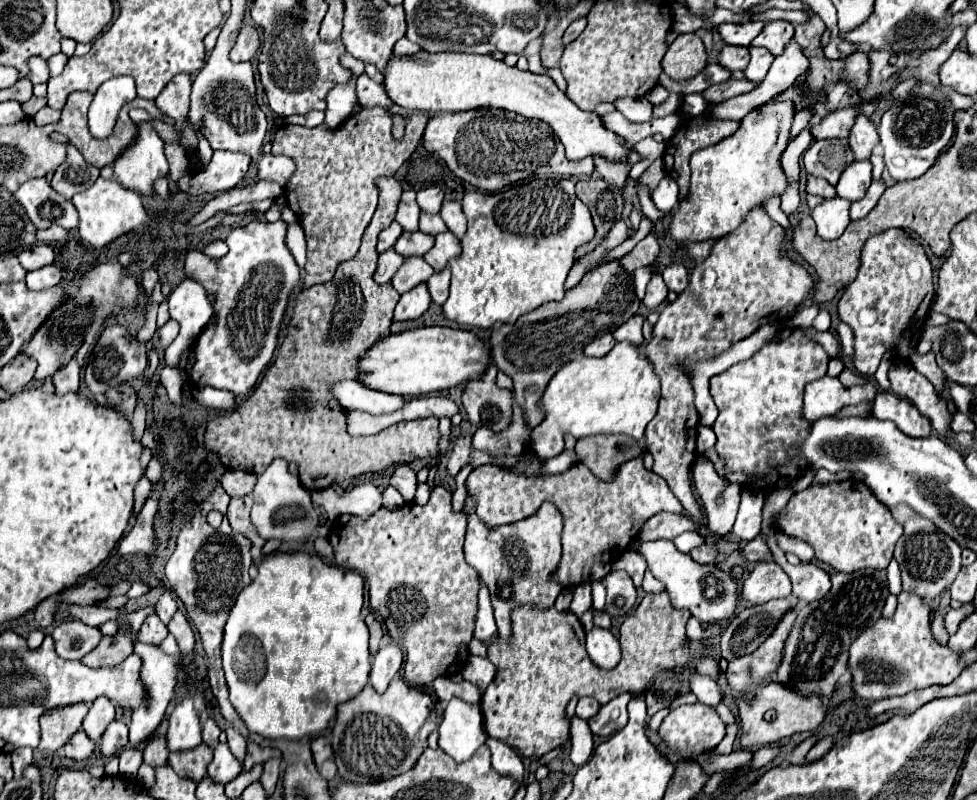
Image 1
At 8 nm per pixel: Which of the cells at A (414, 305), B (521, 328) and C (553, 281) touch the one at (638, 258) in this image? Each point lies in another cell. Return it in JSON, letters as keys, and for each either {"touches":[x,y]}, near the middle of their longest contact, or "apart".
{"A":"apart","B":{"touches":[623,268]},"C":"apart"}

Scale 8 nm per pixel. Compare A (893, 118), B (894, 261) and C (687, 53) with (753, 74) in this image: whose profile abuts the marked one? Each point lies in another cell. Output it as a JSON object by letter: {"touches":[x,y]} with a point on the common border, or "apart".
{"A":"apart","B":"apart","C":"apart"}

